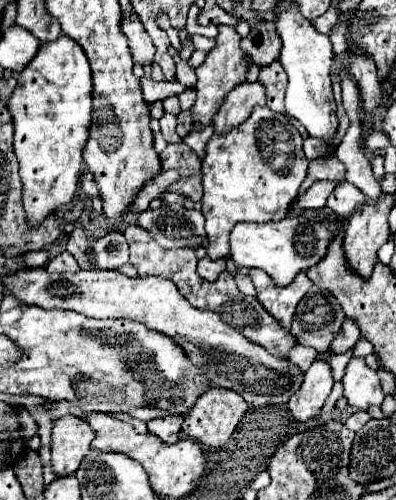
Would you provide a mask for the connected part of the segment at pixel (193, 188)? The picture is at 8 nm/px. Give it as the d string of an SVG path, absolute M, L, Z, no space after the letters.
M167 143L165 151L159 153L161 157L161 169L175 169L179 171L179 179L169 185L167 191L189 195L193 201L199 201L201 191L201 159L199 155L187 147L185 143Z

